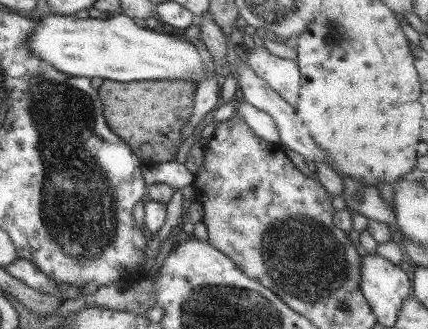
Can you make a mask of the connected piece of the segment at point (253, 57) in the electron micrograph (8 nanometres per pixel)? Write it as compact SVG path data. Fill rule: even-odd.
M262 46L244 49L246 65L290 107L296 109L300 82L297 62L271 55Z

